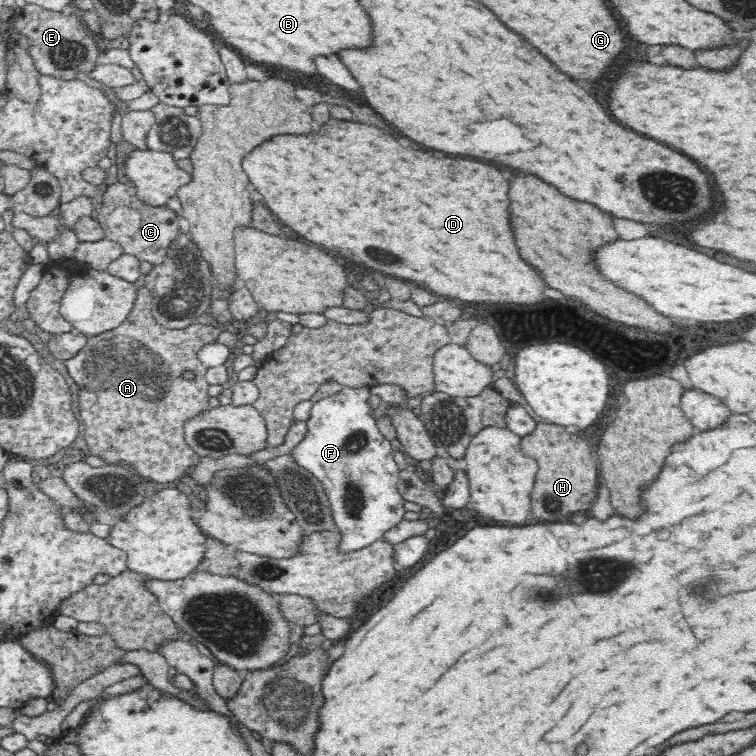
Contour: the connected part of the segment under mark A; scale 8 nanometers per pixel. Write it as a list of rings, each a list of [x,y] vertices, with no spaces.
[[[143,287],[137,292],[136,302],[134,303],[134,308],[129,314],[129,317],[119,327],[89,337],[86,346],[82,348],[81,352],[74,358],[65,361],[65,364],[67,365],[69,375],[73,377],[73,380],[79,385],[79,388],[82,389],[82,392],[84,392],[84,398],[80,398],[79,412],[82,420],[84,420],[85,428],[83,437],[87,442],[89,454],[101,458],[103,462],[108,464],[132,466],[142,478],[145,478],[149,482],[166,484],[179,480],[182,476],[187,474],[190,466],[196,466],[196,464],[200,462],[201,456],[197,452],[194,452],[193,448],[190,448],[190,445],[186,442],[184,431],[186,423],[189,423],[189,420],[197,418],[197,416],[201,415],[204,411],[206,411],[206,413],[209,411],[212,399],[210,399],[209,396],[209,384],[206,382],[205,377],[208,366],[204,366],[204,363],[198,358],[198,351],[207,344],[216,343],[216,338],[218,338],[218,335],[221,333],[222,327],[214,327],[198,322],[192,323],[190,326],[183,329],[169,329],[163,327],[158,324],[158,321],[154,318],[154,296],[150,293],[150,290]]]

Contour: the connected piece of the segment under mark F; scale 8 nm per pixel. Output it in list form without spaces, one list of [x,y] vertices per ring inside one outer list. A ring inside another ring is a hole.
[[[369,385],[343,386],[338,394],[318,400],[313,404],[310,418],[306,420],[308,432],[294,450],[296,463],[307,469],[311,475],[320,481],[332,507],[333,519],[337,529],[342,533],[342,550],[346,552],[360,550],[371,546],[374,542],[384,539],[386,532],[395,528],[404,520],[404,503],[398,487],[401,472],[394,462],[394,450],[390,440],[387,440],[378,429],[374,412],[368,404],[370,398]]]

